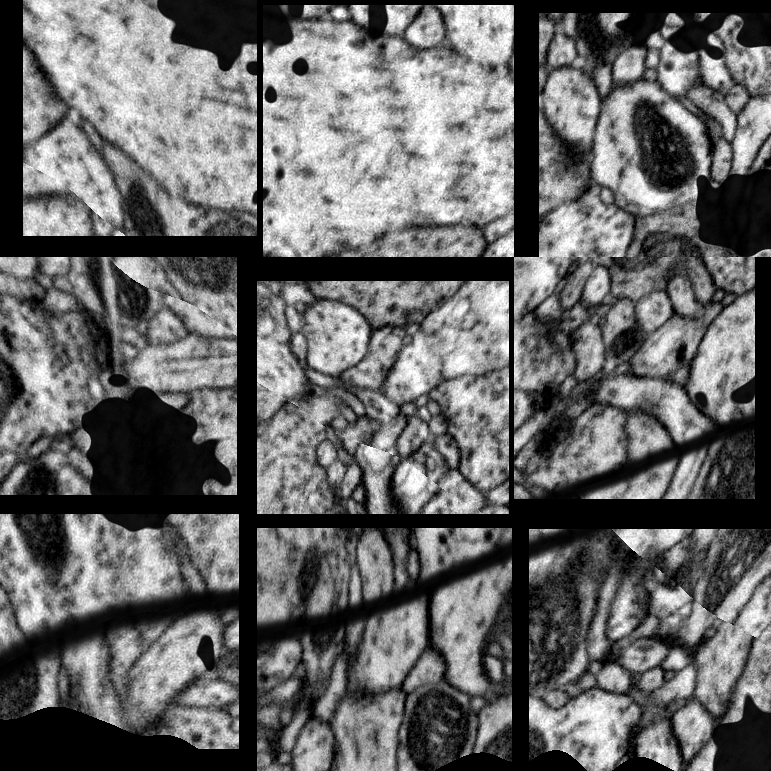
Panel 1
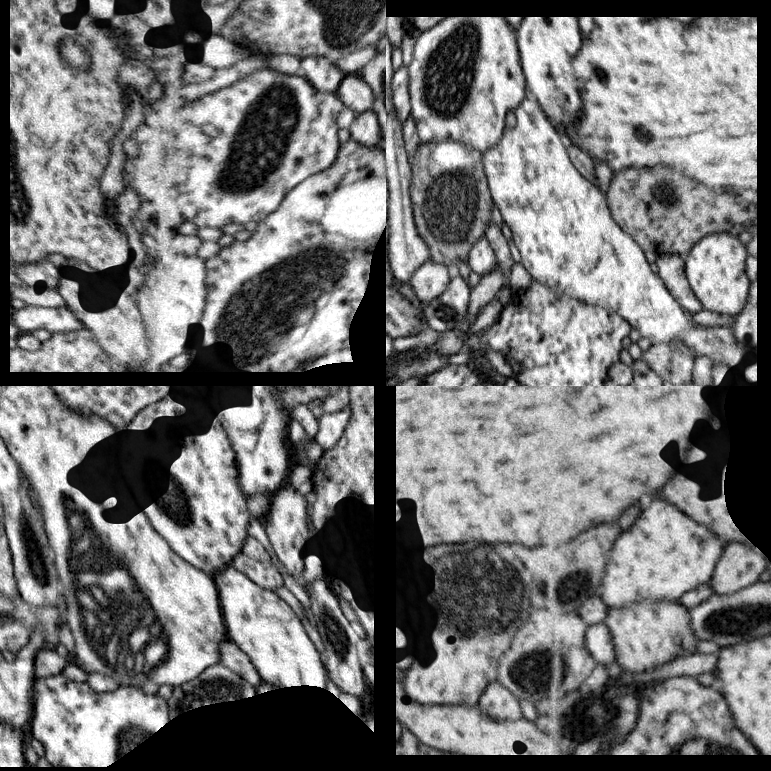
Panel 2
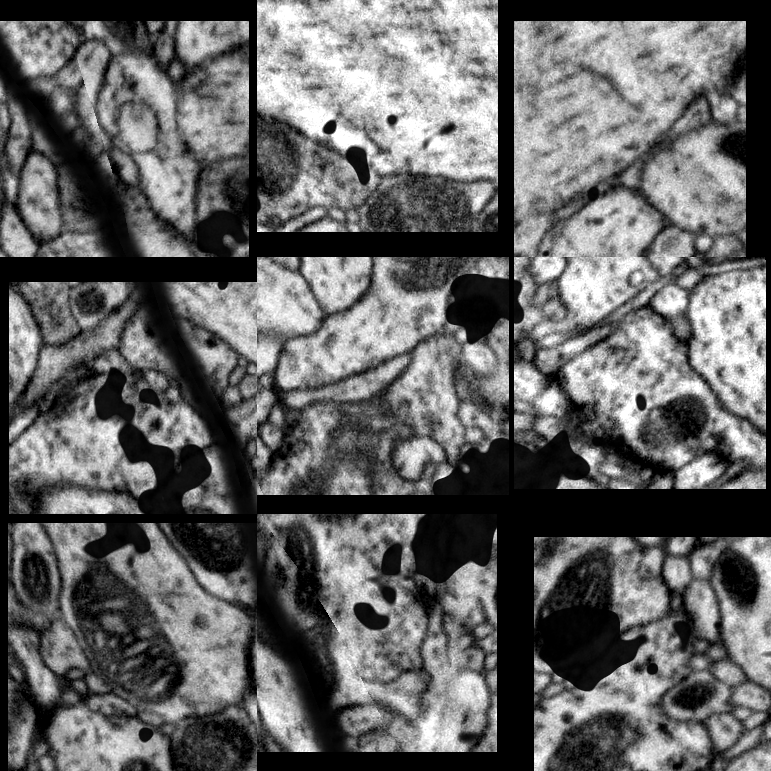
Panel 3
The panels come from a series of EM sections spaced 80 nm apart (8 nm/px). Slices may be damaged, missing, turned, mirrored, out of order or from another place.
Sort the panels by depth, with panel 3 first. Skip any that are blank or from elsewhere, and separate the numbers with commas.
3, 2, 1

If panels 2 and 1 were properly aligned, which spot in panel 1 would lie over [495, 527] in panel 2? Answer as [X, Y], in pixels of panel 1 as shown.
[222, 192]

